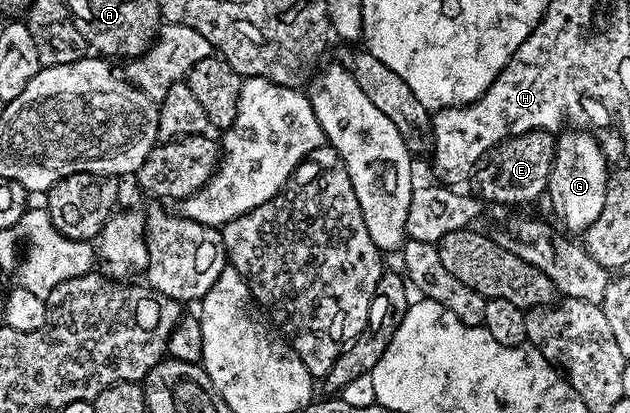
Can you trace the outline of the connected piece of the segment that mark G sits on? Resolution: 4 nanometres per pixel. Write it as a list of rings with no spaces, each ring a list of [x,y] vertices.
[[[560,132],[555,143],[555,162],[547,184],[546,196],[551,197],[551,209],[556,217],[554,220],[568,234],[579,235],[593,224],[597,215],[601,215],[601,207],[605,205],[609,180],[606,161],[608,158],[605,156],[604,146],[600,143],[598,145],[591,138],[590,132],[567,132]]]

